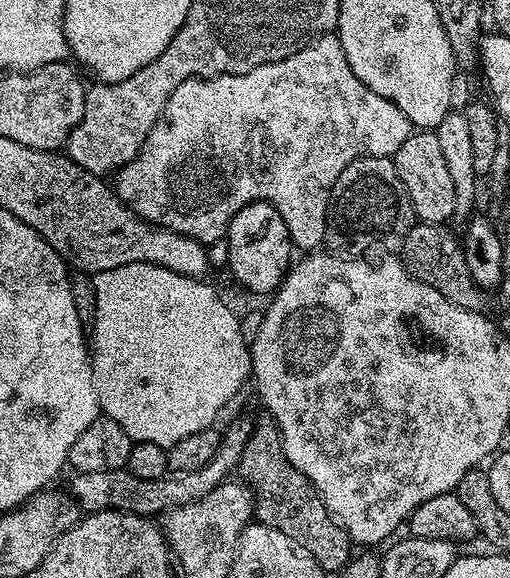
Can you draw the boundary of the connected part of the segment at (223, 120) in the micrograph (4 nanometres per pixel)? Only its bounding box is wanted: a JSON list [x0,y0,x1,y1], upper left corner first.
[116,33,412,253]

